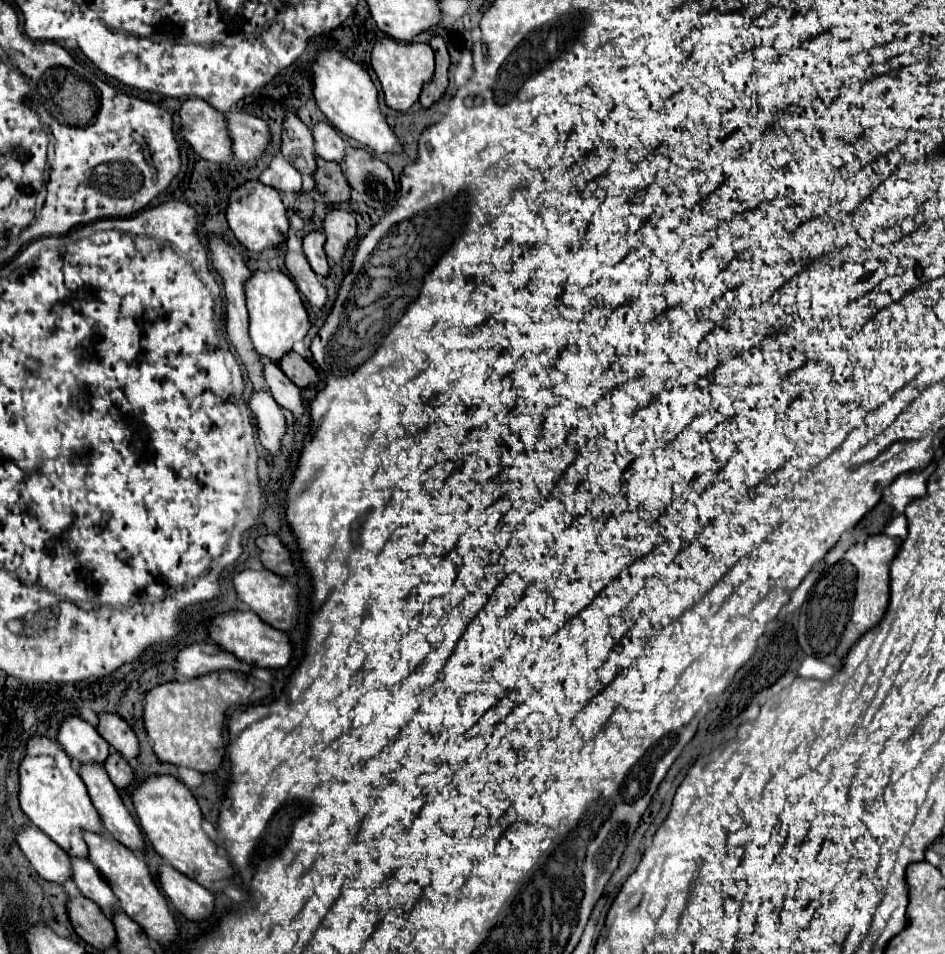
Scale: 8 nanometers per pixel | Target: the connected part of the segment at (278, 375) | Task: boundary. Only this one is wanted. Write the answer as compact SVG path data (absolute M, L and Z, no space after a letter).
M261 355L261 363L263 363L263 377L265 377L263 381L265 381L269 393L273 395L273 399L275 399L281 407L293 411L295 415L301 415L301 413L303 413L303 407L301 407L299 387L293 385L293 383L285 377L285 373L283 373L277 365L271 363L271 359L267 359L267 357Z

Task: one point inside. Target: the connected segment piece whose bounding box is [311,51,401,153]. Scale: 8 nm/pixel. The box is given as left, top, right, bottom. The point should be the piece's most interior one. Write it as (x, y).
(343, 90)

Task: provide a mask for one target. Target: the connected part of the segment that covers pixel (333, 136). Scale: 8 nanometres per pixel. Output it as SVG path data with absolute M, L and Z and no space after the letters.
M315 123L311 133L315 141L315 151L319 157L323 157L325 161L337 161L337 163L343 161L345 143L329 123Z

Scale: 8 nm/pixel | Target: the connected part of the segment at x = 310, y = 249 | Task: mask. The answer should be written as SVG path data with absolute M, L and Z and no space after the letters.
M311 231L303 237L303 253L305 253L311 269L321 277L325 277L329 273L329 263L327 263L325 251L323 251L323 243L325 243L325 237L321 231Z

